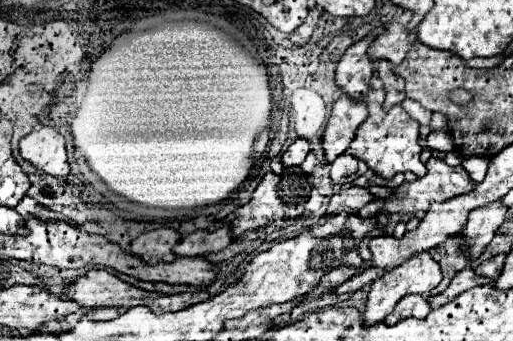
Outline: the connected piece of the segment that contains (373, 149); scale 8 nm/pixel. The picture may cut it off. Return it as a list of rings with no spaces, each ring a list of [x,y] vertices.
[[[392,106],[386,116],[382,118],[382,122],[370,122],[364,120],[358,130],[354,140],[350,142],[346,154],[362,158],[376,174],[380,174],[382,178],[394,178],[394,174],[398,172],[416,172],[418,176],[426,174],[426,166],[420,162],[420,152],[422,146],[418,144],[418,128],[420,124],[416,120],[412,120],[402,106]]]

